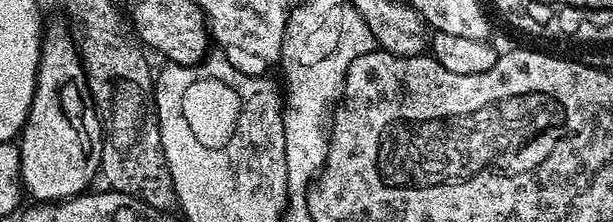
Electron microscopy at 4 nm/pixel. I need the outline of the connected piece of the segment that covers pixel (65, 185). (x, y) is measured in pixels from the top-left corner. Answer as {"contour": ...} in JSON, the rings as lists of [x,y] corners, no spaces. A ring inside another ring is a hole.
{"contour":[[[54,24],[45,29],[42,33],[42,56],[38,59],[38,85],[34,87],[34,97],[30,113],[26,119],[26,125],[23,126],[20,133],[20,147],[22,149],[22,186],[27,197],[31,196],[34,202],[57,202],[59,200],[71,200],[73,196],[83,195],[91,187],[90,184],[99,175],[101,166],[101,148],[102,148],[102,130],[101,122],[98,120],[98,112],[94,108],[94,102],[90,97],[90,92],[86,87],[86,72],[82,68],[82,60],[79,56],[79,45],[75,37],[70,37],[70,32],[62,24]]]}

